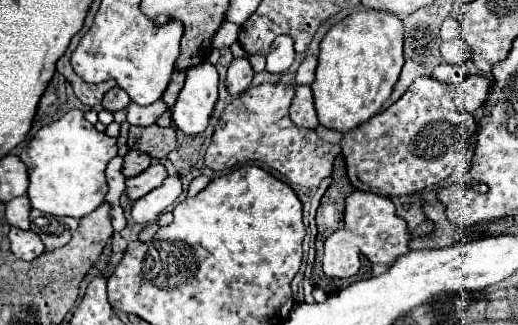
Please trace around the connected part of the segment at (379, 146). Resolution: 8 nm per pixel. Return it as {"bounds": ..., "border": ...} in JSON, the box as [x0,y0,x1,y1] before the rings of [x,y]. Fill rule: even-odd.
{"bounds":[340,76,476,198],"border":[[[420,76],[400,100],[352,132],[346,132],[340,146],[352,186],[394,198],[420,192],[446,180],[462,158],[458,146],[468,138],[470,148],[472,136],[476,134],[474,116],[456,106],[454,94],[456,86]]]}

